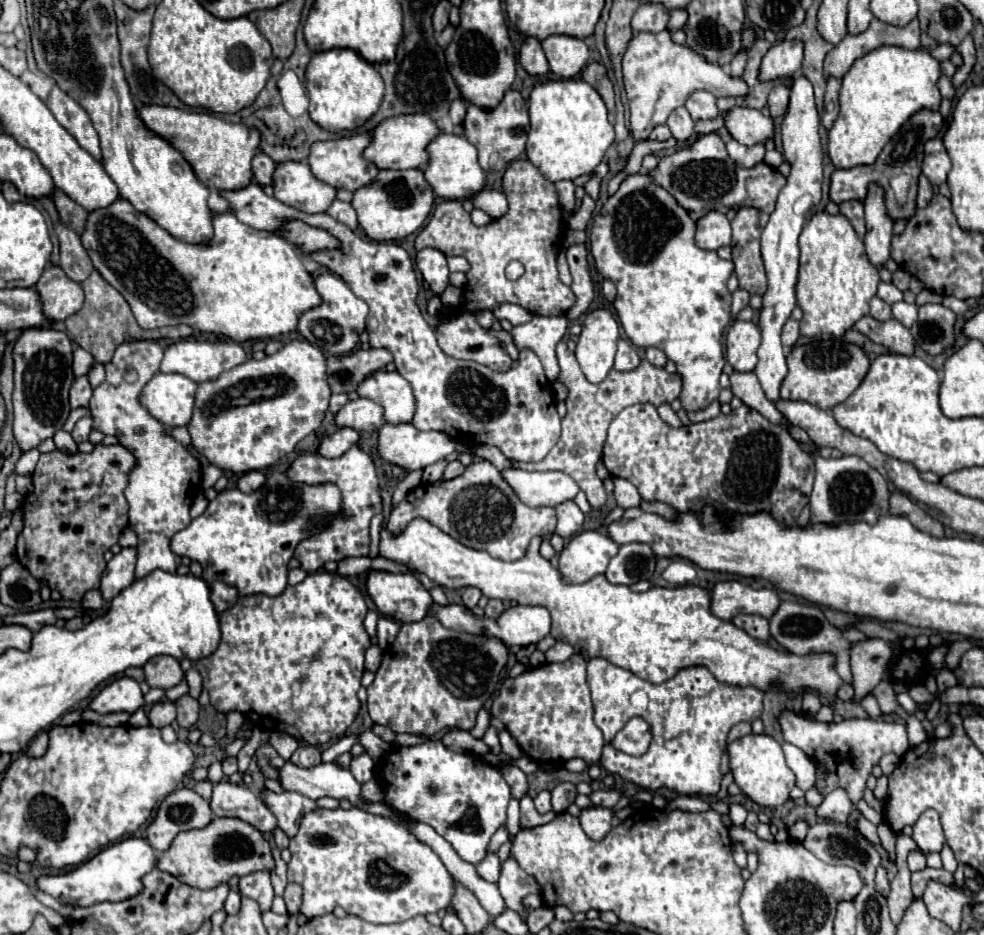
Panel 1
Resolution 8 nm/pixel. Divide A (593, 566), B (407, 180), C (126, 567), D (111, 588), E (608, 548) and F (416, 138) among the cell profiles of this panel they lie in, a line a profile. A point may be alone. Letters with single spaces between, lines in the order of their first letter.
A E
B
C D
F

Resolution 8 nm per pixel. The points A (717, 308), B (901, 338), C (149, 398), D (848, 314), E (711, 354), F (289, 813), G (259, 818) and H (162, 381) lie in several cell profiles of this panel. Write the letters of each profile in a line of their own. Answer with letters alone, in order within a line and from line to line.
A E
B
C H
D
F
G

